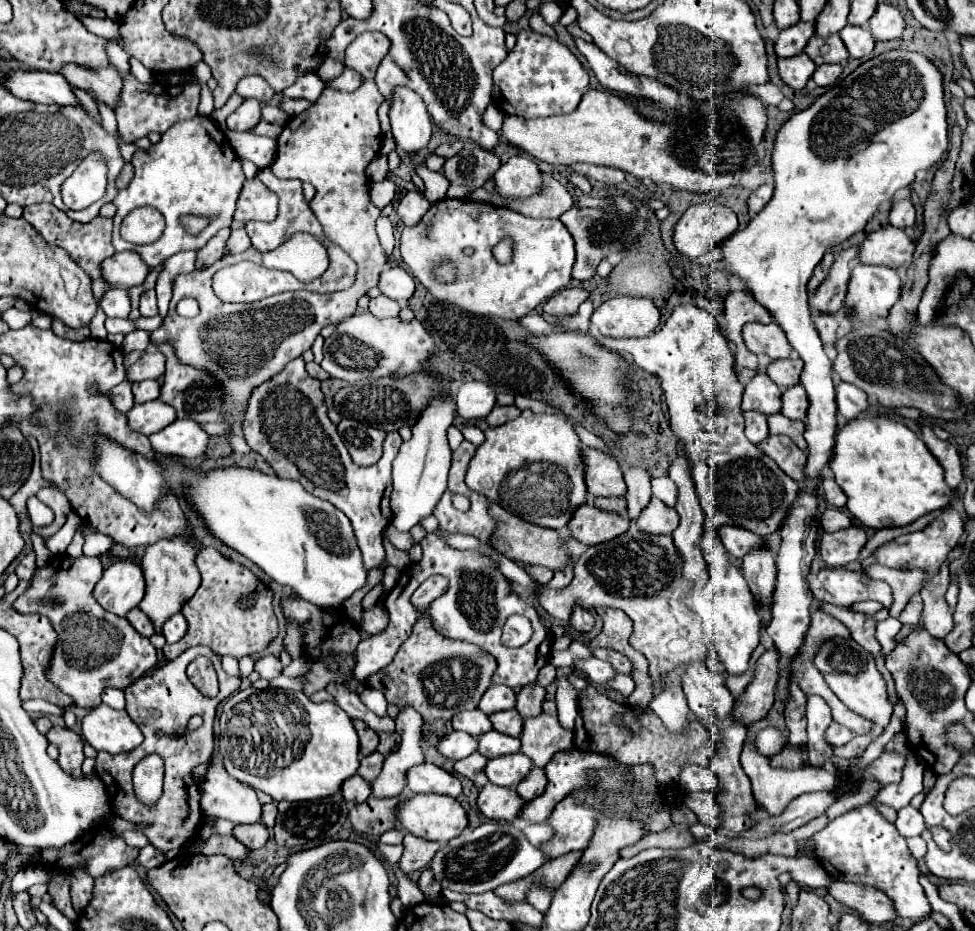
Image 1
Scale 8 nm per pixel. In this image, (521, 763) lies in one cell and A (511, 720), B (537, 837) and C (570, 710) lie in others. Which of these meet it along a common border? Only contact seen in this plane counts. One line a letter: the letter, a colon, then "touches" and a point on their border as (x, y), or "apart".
A: apart
B: apart
C: apart

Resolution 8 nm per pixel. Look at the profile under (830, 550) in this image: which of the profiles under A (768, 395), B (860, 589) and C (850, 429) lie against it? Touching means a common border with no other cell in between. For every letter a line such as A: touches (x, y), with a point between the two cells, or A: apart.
A: apart
B: touches (835, 567)
C: touches (862, 525)

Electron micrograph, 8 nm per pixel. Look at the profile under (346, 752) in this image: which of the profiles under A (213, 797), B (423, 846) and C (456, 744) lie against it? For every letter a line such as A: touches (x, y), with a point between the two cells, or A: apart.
A: touches (232, 775)
B: apart
C: apart

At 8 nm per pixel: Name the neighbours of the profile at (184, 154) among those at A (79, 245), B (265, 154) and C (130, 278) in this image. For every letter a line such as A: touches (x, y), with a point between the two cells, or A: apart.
A: touches (111, 236)
B: touches (231, 145)
C: touches (138, 255)

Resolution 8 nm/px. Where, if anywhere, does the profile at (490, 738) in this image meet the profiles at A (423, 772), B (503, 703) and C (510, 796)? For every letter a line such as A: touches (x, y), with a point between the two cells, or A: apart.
A: apart
B: apart
C: apart

